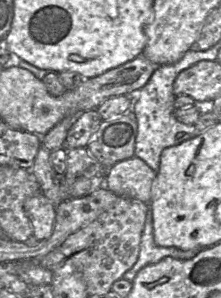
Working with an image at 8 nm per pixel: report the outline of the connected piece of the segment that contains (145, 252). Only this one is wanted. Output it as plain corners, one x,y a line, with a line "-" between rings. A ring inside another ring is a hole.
148,204
148,213
140,242
139,256
135,264
123,275
123,279
132,282
137,273
145,266
158,263
165,257
188,260
196,256
201,249
181,250
175,247
160,247
154,242
153,220

